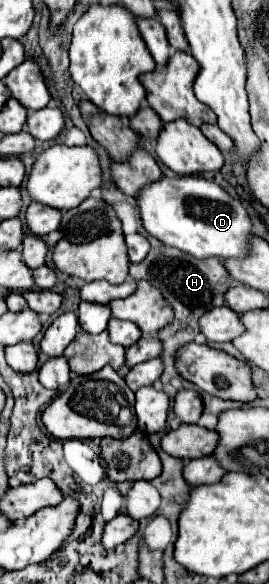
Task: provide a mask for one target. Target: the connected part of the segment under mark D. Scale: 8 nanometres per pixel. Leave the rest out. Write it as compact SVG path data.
M163 176L137 194L143 228L165 246L179 248L197 258L241 258L249 252L251 220L241 200L201 176Z

